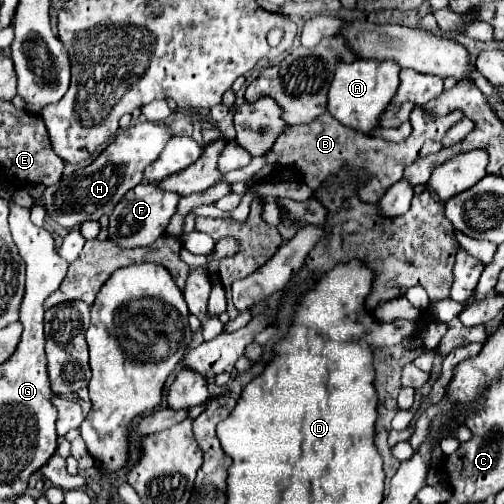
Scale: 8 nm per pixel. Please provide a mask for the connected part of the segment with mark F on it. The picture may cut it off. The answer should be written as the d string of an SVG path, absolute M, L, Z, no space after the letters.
M141 183L137 189L131 189L123 199L117 209L109 215L109 241L113 241L121 249L133 249L133 247L147 247L151 245L157 237L163 235L167 223L171 221L175 209L177 209L179 197L177 193L163 191L161 187L153 183Z

